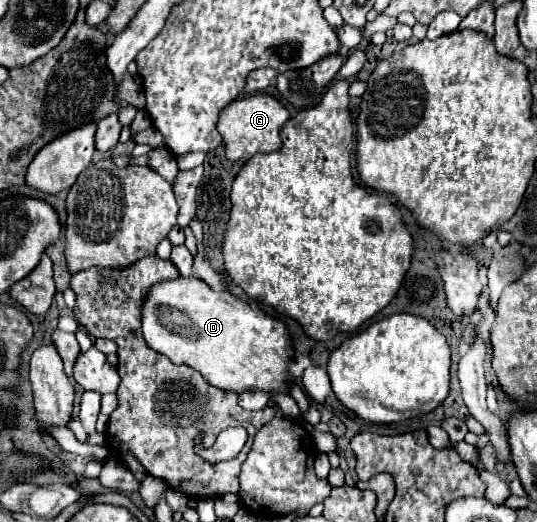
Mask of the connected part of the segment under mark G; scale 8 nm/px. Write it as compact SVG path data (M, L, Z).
M253 93L253 95L243 95L235 99L233 103L227 105L227 109L221 109L219 121L217 121L217 131L221 133L225 143L225 157L229 161L241 161L257 153L277 151L281 147L279 131L287 119L289 119L287 109L271 95Z

